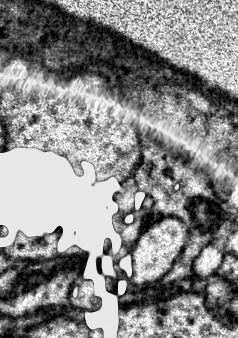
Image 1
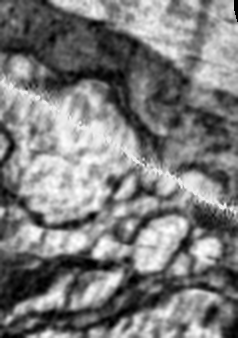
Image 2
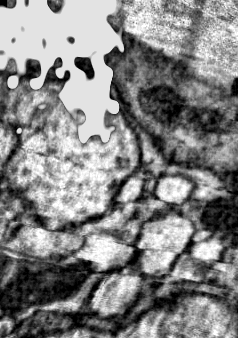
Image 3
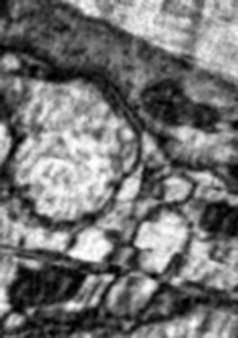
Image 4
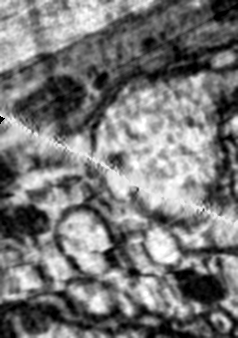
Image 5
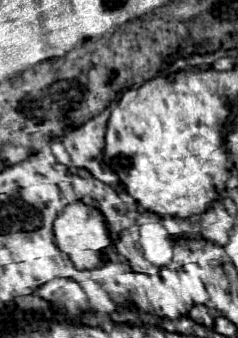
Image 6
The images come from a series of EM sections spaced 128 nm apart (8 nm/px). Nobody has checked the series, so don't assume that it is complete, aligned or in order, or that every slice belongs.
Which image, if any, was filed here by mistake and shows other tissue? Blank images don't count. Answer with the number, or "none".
none

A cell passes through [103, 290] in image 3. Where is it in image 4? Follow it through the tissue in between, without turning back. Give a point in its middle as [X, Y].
[130, 293]

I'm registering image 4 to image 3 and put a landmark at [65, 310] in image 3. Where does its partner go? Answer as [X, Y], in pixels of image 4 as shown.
[65, 310]

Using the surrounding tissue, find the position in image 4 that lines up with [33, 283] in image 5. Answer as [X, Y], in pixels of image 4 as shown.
[211, 281]

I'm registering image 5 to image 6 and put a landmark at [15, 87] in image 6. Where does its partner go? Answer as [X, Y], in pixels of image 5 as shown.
[8, 85]

